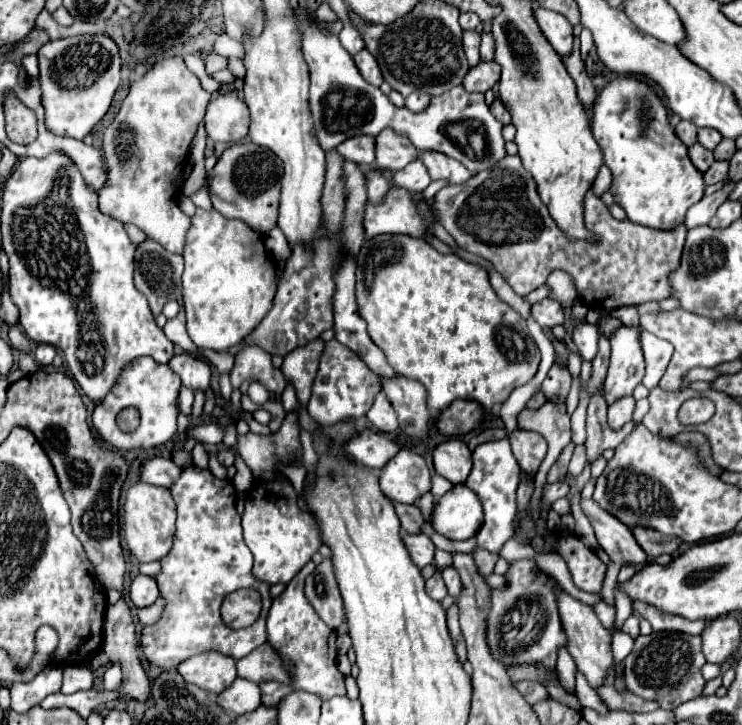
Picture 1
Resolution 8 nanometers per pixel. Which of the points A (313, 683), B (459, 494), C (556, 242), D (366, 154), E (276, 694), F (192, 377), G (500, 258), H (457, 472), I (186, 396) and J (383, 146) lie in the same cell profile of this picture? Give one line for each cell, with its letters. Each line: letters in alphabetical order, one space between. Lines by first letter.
A E
B
C G
D
F
H
I
J

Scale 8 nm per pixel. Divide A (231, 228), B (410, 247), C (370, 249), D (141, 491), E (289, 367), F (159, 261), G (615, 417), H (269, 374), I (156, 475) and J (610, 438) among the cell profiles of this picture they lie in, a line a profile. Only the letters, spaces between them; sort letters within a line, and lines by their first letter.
A
B C
D
E
F
G
H
I
J

